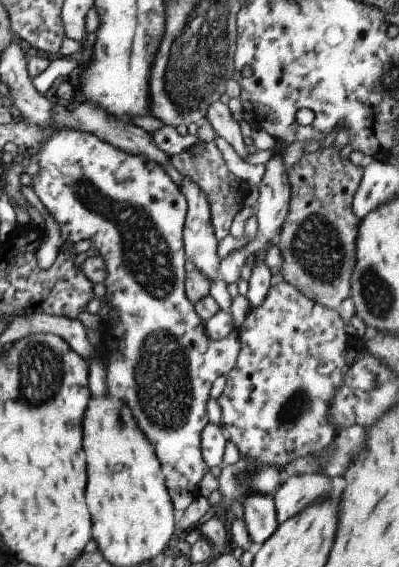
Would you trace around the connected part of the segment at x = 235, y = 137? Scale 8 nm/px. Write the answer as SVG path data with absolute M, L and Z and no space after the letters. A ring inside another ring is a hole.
M221 100L213 102L207 108L206 119L213 126L216 136L225 138L242 159L249 156L249 150L246 146L248 140L243 138L239 121L233 118L227 104Z

